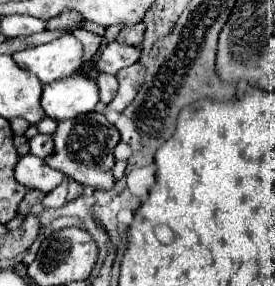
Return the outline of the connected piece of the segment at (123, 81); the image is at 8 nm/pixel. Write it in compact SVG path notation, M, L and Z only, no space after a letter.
M133 64L133 66L127 66L123 70L117 72L119 74L119 92L117 96L111 100L111 104L107 104L103 108L103 114L107 110L115 110L115 112L123 112L135 98L141 82L143 82L143 74L145 74L145 68L141 64Z

